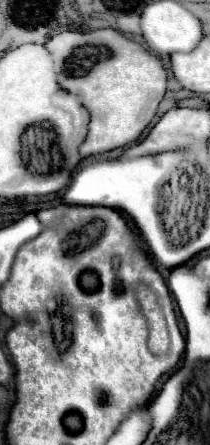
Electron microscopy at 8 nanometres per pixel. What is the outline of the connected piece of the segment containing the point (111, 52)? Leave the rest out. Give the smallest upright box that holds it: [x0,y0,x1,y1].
[46,28,168,158]

